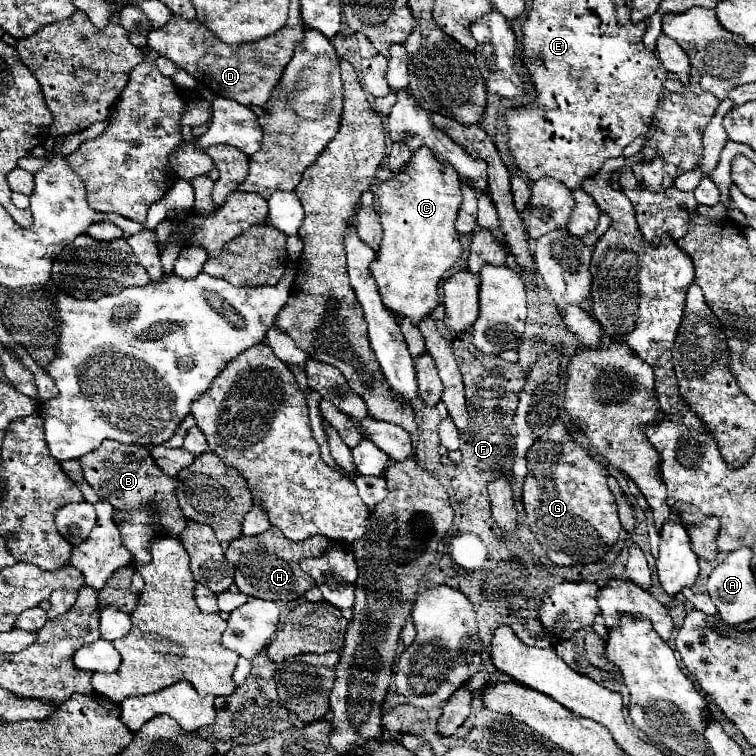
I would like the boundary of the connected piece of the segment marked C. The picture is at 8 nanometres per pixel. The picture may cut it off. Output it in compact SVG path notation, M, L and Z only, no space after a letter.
M419 147L413 159L403 167L401 175L395 175L379 185L379 213L383 225L383 241L377 259L371 263L371 273L377 281L383 303L395 313L409 317L415 325L429 315L439 303L439 281L445 271L453 267L461 255L459 235L455 231L457 209L461 205L461 181L451 165L443 165L435 159L431 149Z

